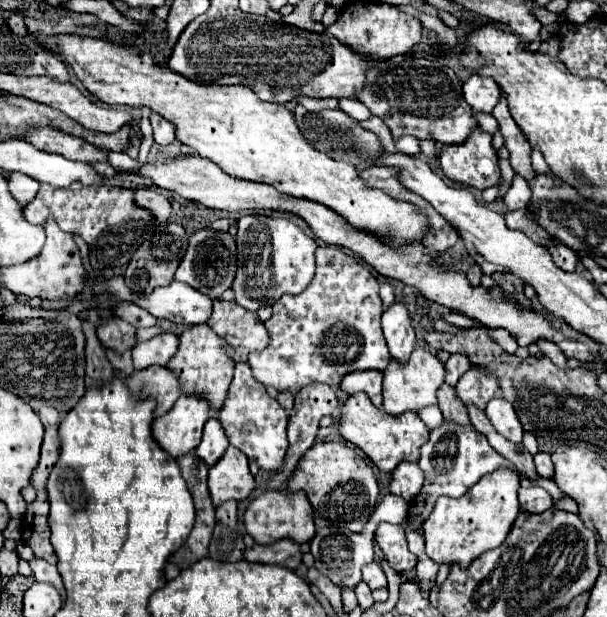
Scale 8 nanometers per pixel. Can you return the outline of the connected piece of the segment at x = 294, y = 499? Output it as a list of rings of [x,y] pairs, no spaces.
[[[269,490],[255,498],[243,516],[245,530],[253,536],[257,544],[271,544],[281,538],[291,538],[297,544],[303,544],[315,536],[313,510],[305,492],[287,492],[287,490]]]

